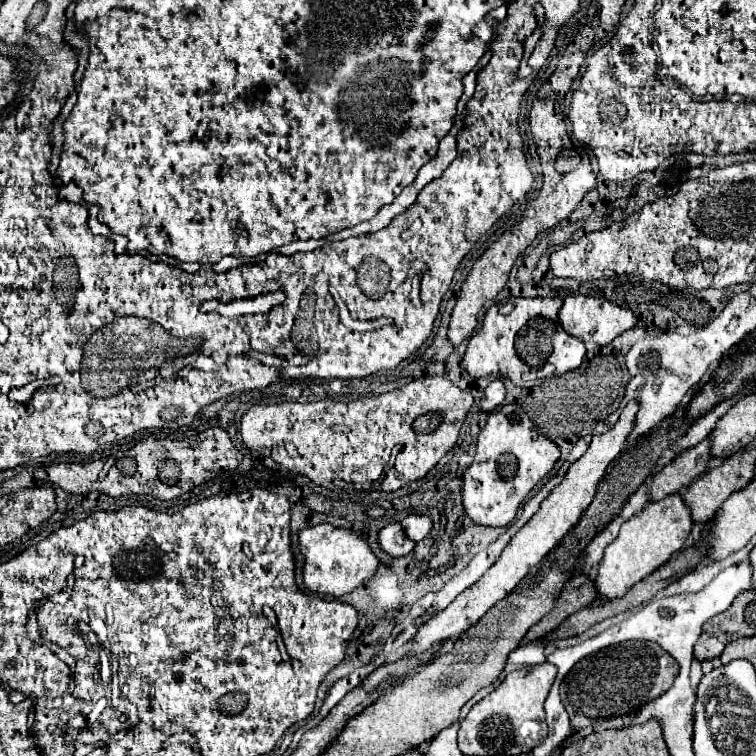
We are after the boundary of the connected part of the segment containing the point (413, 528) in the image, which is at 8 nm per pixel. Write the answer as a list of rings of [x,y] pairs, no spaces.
[[[408,515],[402,521],[402,527],[412,541],[422,541],[432,529],[432,517],[430,515]]]

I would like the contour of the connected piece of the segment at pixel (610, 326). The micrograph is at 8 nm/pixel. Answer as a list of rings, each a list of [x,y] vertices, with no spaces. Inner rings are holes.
[[[578,295],[578,297],[564,299],[564,305],[560,309],[560,321],[562,321],[562,327],[566,329],[566,333],[582,339],[584,343],[608,345],[608,343],[612,343],[614,337],[618,337],[620,333],[624,333],[636,325],[636,315],[630,309],[610,303],[608,299]]]

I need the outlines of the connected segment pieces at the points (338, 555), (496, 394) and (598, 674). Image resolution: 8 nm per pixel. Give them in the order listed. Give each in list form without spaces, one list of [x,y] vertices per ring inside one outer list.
[[[322,523],[314,527],[306,527],[300,531],[300,551],[306,557],[304,563],[304,585],[318,595],[342,597],[354,591],[362,581],[370,579],[380,561],[372,553],[366,539],[348,529],[338,529],[334,525]]]
[[[494,379],[488,387],[486,387],[486,393],[480,401],[480,407],[482,411],[492,411],[494,407],[498,407],[506,397],[506,389],[504,389],[504,383],[500,379]]]
[[[626,641],[626,643],[620,643],[620,645],[612,645],[612,647],[606,647],[602,651],[596,651],[592,655],[584,657],[582,661],[578,661],[570,669],[570,673],[564,677],[564,681],[560,683],[560,697],[562,697],[562,703],[568,711],[568,715],[570,715],[572,727],[578,733],[588,735],[592,731],[610,729],[622,717],[636,713],[648,701],[666,693],[670,689],[670,685],[674,683],[676,673],[678,673],[678,663],[658,643],[650,643],[648,651],[646,651],[644,641]]]

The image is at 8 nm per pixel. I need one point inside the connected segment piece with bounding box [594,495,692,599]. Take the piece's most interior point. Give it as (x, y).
(651, 537)

